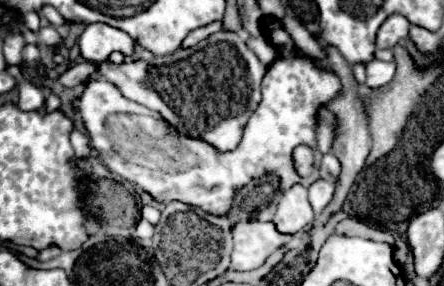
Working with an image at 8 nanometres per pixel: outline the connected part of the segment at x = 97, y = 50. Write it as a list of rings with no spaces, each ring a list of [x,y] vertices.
[[[89,24],[79,38],[81,56],[89,62],[103,62],[111,52],[121,52],[123,56],[131,56],[135,50],[135,42],[123,30],[111,28],[107,24]]]

